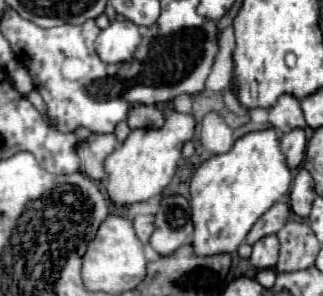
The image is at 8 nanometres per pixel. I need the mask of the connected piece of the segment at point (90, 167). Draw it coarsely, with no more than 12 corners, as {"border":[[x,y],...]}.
{"border":[[92,133],[78,151],[82,171],[104,181],[114,133]]}

